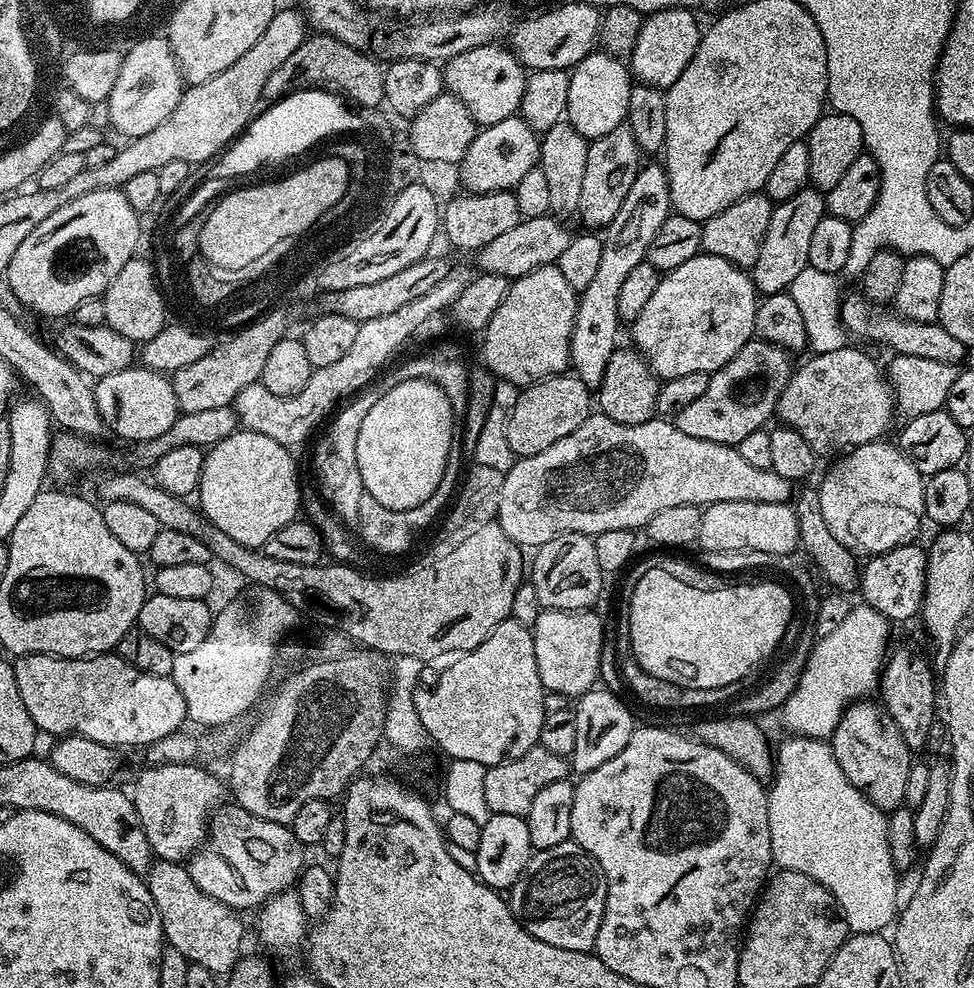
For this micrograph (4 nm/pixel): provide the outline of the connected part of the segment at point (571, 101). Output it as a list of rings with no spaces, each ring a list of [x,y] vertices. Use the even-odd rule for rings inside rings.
[[[593,50],[571,69],[570,98],[566,98],[568,123],[590,142],[602,138],[602,134],[610,134],[614,126],[623,124],[628,119],[633,87],[634,77],[629,65],[621,57],[612,56],[603,50]]]

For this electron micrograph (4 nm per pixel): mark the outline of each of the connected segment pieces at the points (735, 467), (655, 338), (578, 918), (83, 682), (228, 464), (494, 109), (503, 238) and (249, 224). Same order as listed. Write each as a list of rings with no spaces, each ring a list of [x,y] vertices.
[[[589,414],[586,422],[582,422],[582,426],[578,426],[578,430],[574,430],[574,434],[566,434],[566,438],[558,438],[558,442],[554,442],[554,446],[542,450],[542,454],[519,457],[516,465],[509,472],[504,473],[502,498],[498,502],[498,522],[502,526],[504,533],[514,543],[519,544],[521,549],[528,550],[529,548],[529,550],[535,550],[541,548],[546,542],[550,542],[550,538],[567,532],[581,532],[595,538],[606,530],[640,530],[647,525],[650,518],[654,518],[654,514],[658,514],[662,510],[670,510],[670,506],[690,506],[691,504],[707,506],[714,502],[787,504],[793,499],[793,496],[793,481],[782,478],[782,474],[778,474],[772,467],[761,470],[760,467],[753,466],[751,462],[746,462],[746,458],[742,458],[742,454],[738,454],[738,450],[733,445],[706,442],[702,438],[690,438],[690,434],[682,434],[682,430],[678,430],[671,419],[653,418],[642,422],[638,426],[626,426],[625,424],[614,422],[614,418],[603,414]]]
[[[701,254],[690,258],[690,262],[682,262],[682,266],[678,266],[674,270],[661,275],[658,282],[658,290],[654,290],[653,296],[646,301],[646,306],[642,310],[642,314],[638,314],[638,318],[630,325],[633,340],[631,340],[631,343],[634,345],[636,351],[644,356],[645,362],[652,367],[653,374],[661,381],[682,378],[682,374],[698,374],[699,372],[711,374],[718,371],[722,366],[726,366],[726,362],[730,362],[730,358],[734,358],[734,354],[738,354],[738,350],[742,350],[742,346],[746,346],[746,342],[753,339],[756,331],[757,307],[758,293],[756,287],[752,285],[751,275],[745,269],[740,268],[737,264],[726,262],[726,258]]]
[[[573,839],[533,851],[526,870],[510,889],[510,910],[527,935],[562,952],[591,953],[606,906],[608,887],[596,859]]]
[[[97,654],[83,658],[66,656],[21,656],[15,661],[18,690],[22,693],[22,703],[30,718],[34,718],[41,733],[49,732],[52,738],[69,734],[85,736],[94,742],[109,746],[120,744],[141,744],[147,746],[174,734],[185,727],[188,720],[184,691],[173,682],[171,676],[146,674],[119,654]]]
[[[237,430],[222,438],[214,447],[207,449],[202,476],[198,489],[198,507],[209,522],[218,526],[222,534],[230,534],[234,542],[242,542],[247,548],[263,549],[265,542],[274,534],[274,530],[282,530],[290,521],[297,519],[301,511],[300,490],[302,481],[296,477],[296,464],[292,461],[293,453],[283,448],[274,438],[266,438],[266,434]]]
[[[494,43],[466,50],[466,54],[447,60],[442,68],[445,89],[464,103],[480,126],[502,122],[502,118],[517,115],[526,90],[528,72],[524,65],[511,50],[500,47],[499,43]]]
[[[555,215],[539,216],[538,218],[524,218],[511,230],[506,230],[494,242],[482,246],[475,253],[475,267],[481,273],[493,272],[504,276],[508,281],[514,281],[519,276],[530,274],[530,270],[538,270],[547,264],[555,264],[558,258],[562,258],[562,250],[570,246],[573,233],[568,232],[567,223],[561,222]]]
[[[324,156],[305,168],[289,174],[285,180],[272,180],[269,184],[252,184],[249,188],[229,190],[219,197],[207,209],[208,217],[202,226],[199,255],[204,256],[216,268],[224,272],[236,272],[239,268],[248,268],[255,260],[263,258],[267,252],[272,252],[283,240],[292,240],[315,226],[322,214],[326,214],[346,194],[350,173],[349,161],[340,156]]]

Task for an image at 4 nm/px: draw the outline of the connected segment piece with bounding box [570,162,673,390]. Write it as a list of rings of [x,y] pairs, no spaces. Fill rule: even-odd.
[[[645,163],[634,178],[634,186],[630,186],[630,194],[626,194],[618,214],[614,214],[607,228],[603,229],[602,258],[598,262],[598,270],[590,286],[579,293],[576,302],[574,330],[570,338],[570,368],[589,389],[599,389],[602,374],[606,374],[606,362],[610,362],[610,354],[618,347],[619,340],[616,339],[622,331],[618,318],[618,293],[622,291],[630,270],[647,257],[654,234],[662,230],[662,222],[666,222],[672,211],[668,171],[663,163]]]

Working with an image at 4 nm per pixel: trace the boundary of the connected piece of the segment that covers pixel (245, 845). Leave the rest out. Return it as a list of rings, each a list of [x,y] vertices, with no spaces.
[[[221,806],[212,813],[207,837],[192,853],[186,867],[190,878],[194,878],[194,882],[198,882],[198,886],[206,890],[206,894],[210,894],[210,898],[218,898],[218,902],[226,902],[226,906],[237,910],[256,910],[273,896],[291,889],[296,884],[300,873],[306,867],[306,848],[298,842],[289,825],[263,820],[239,806],[231,807]]]

